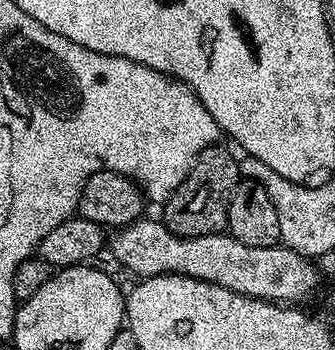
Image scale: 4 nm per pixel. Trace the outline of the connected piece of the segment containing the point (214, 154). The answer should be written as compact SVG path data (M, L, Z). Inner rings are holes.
M215 146L199 152L184 182L180 182L178 189L161 205L160 219L168 226L168 230L172 230L172 234L196 238L227 231L228 202L240 179L240 164L237 159L234 161L234 156L228 149L222 147Z

